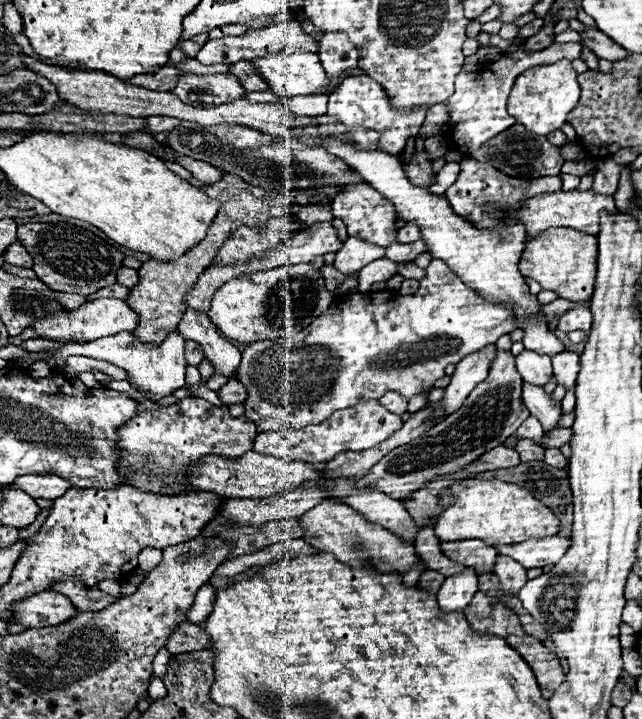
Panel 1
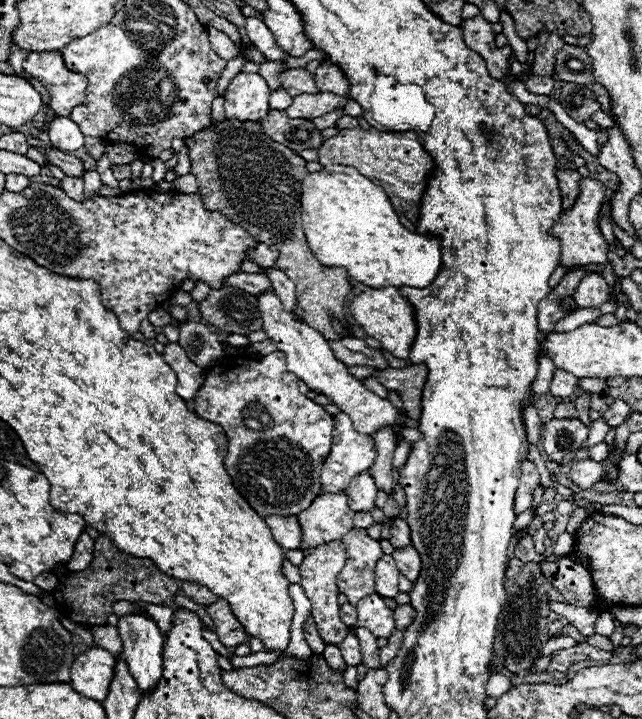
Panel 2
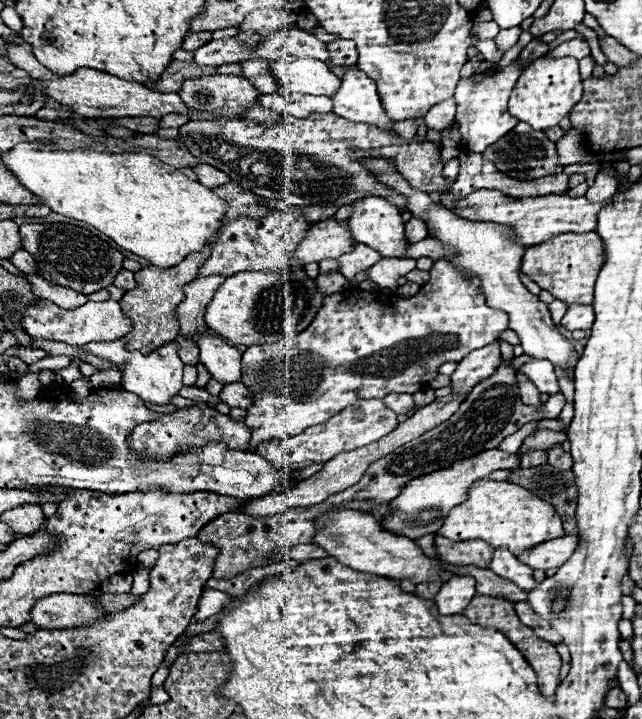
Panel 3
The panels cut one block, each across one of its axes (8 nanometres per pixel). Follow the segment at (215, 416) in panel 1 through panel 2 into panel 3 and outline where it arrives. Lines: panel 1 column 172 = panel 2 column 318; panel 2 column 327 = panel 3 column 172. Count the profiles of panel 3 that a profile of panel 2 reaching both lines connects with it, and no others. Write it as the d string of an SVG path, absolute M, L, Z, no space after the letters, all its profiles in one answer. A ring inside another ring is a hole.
M196 404L188 408L178 408L170 414L160 414L160 418L154 422L142 422L132 428L128 436L128 448L132 448L136 456L152 456L156 460L166 460L192 448L202 448L210 442L224 442L232 450L248 450L250 430L244 422L234 422L228 414L220 414L208 404Z

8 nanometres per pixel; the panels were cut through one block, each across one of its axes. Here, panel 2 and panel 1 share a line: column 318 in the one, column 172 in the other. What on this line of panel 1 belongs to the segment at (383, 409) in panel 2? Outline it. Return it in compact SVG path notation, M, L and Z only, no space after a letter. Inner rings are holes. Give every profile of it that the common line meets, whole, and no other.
M120 332L114 336L106 336L94 342L86 342L86 344L64 344L56 354L48 354L48 352L40 352L38 358L46 360L46 358L68 358L68 356L88 356L94 360L104 360L110 362L114 366L120 366L128 372L128 382L134 388L140 388L140 392L148 392L154 398L164 398L170 396L174 390L182 388L184 382L184 372L186 372L186 360L184 360L184 338L178 332L172 332L160 346L146 346L140 342L132 342L128 346L128 336L134 336L132 332Z

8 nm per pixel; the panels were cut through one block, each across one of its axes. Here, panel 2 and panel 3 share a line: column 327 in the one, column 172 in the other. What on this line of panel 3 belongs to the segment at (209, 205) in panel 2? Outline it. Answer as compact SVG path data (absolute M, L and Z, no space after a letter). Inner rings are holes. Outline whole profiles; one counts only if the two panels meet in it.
M206 244L200 252L192 252L188 258L184 258L174 268L146 266L136 272L136 288L128 290L120 300L124 312L132 318L132 332L126 334L128 350L140 350L148 354L178 336L180 322L178 322L176 310L184 298L182 288L198 276L198 270L204 264L204 260L210 256L210 250L212 250L212 244Z

